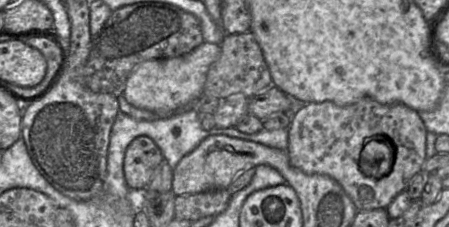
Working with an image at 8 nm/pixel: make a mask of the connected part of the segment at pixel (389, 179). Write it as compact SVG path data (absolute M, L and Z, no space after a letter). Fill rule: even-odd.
M364 98L354 104L338 106L331 101L307 103L292 114L288 126L287 152L291 164L307 174L323 174L336 180L360 210L386 209L411 179L424 171L427 129L420 114L402 104L382 104ZM389 139L395 145L391 172L375 179L366 176L359 162L363 147L370 140Z

